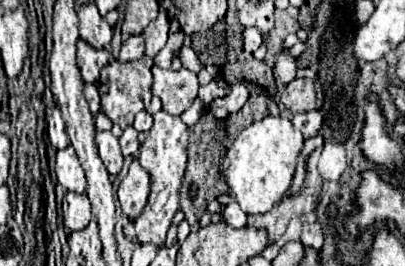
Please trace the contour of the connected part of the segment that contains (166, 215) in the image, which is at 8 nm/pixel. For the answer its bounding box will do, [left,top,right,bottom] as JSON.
[134,110,188,248]

